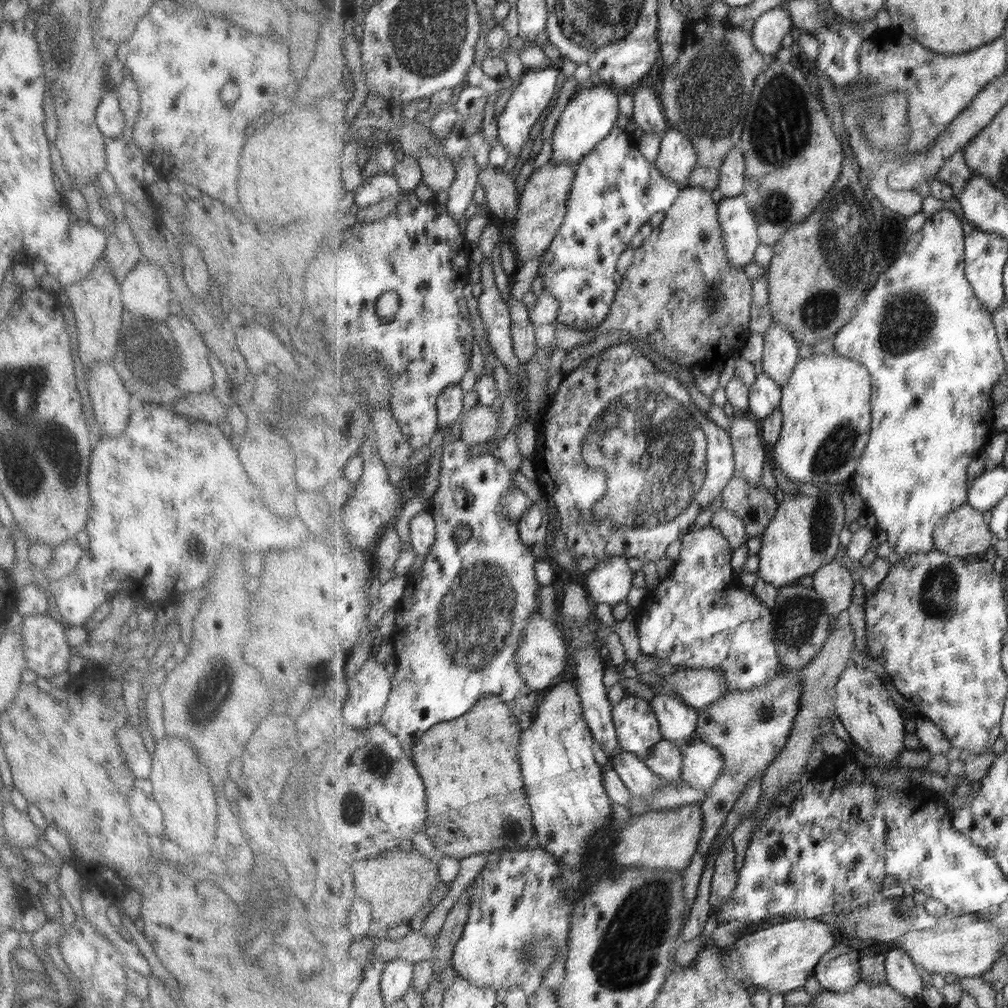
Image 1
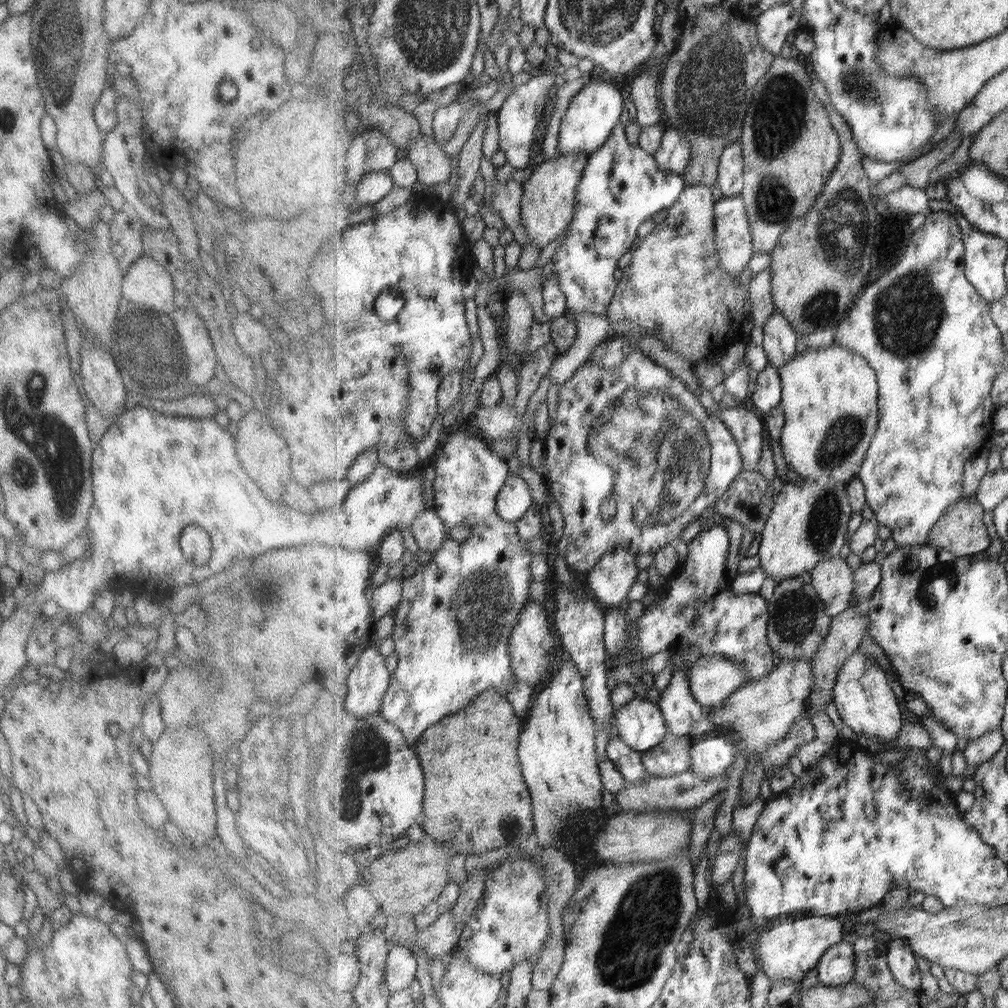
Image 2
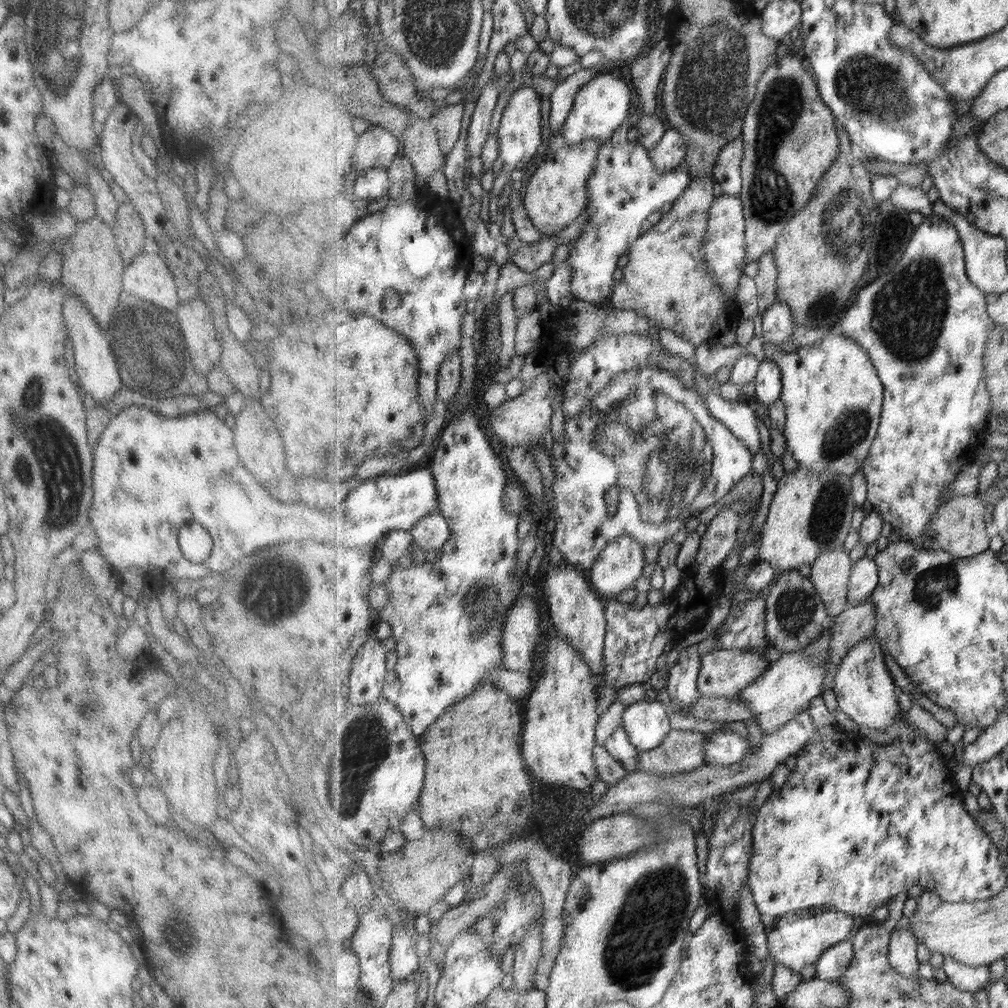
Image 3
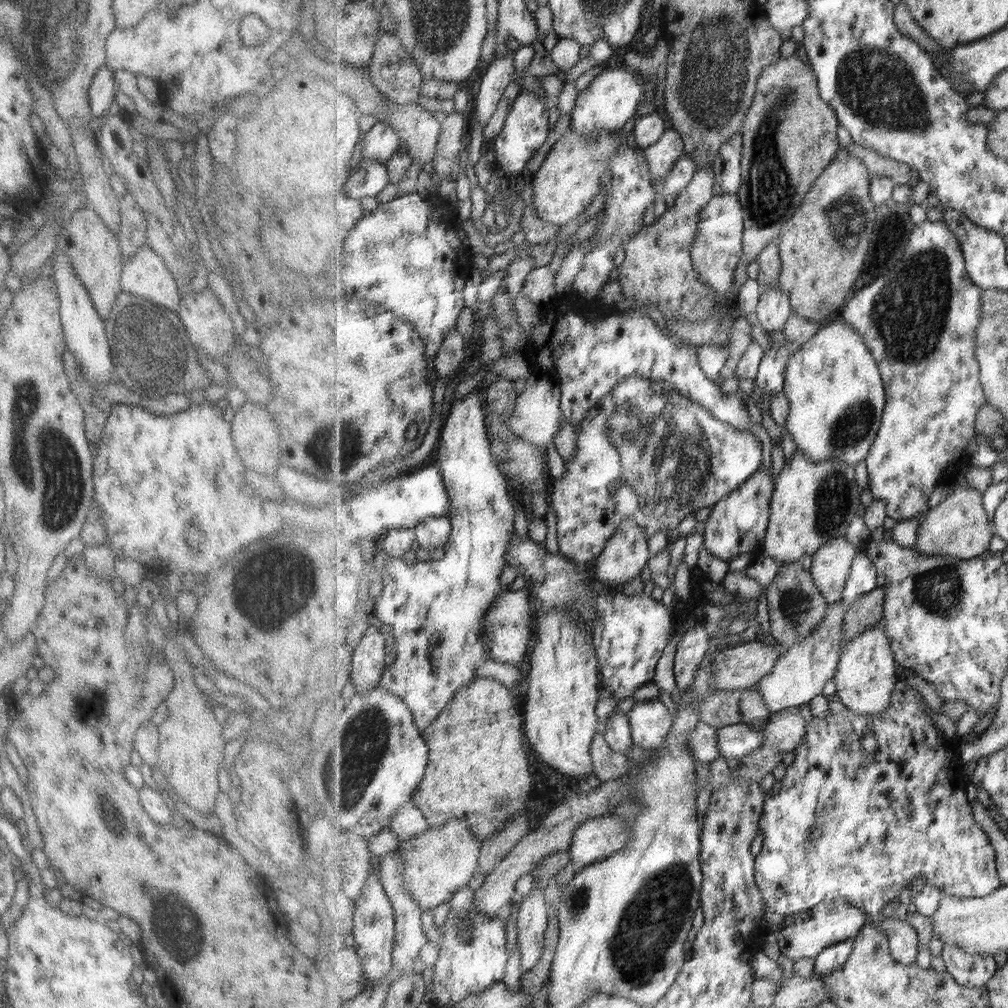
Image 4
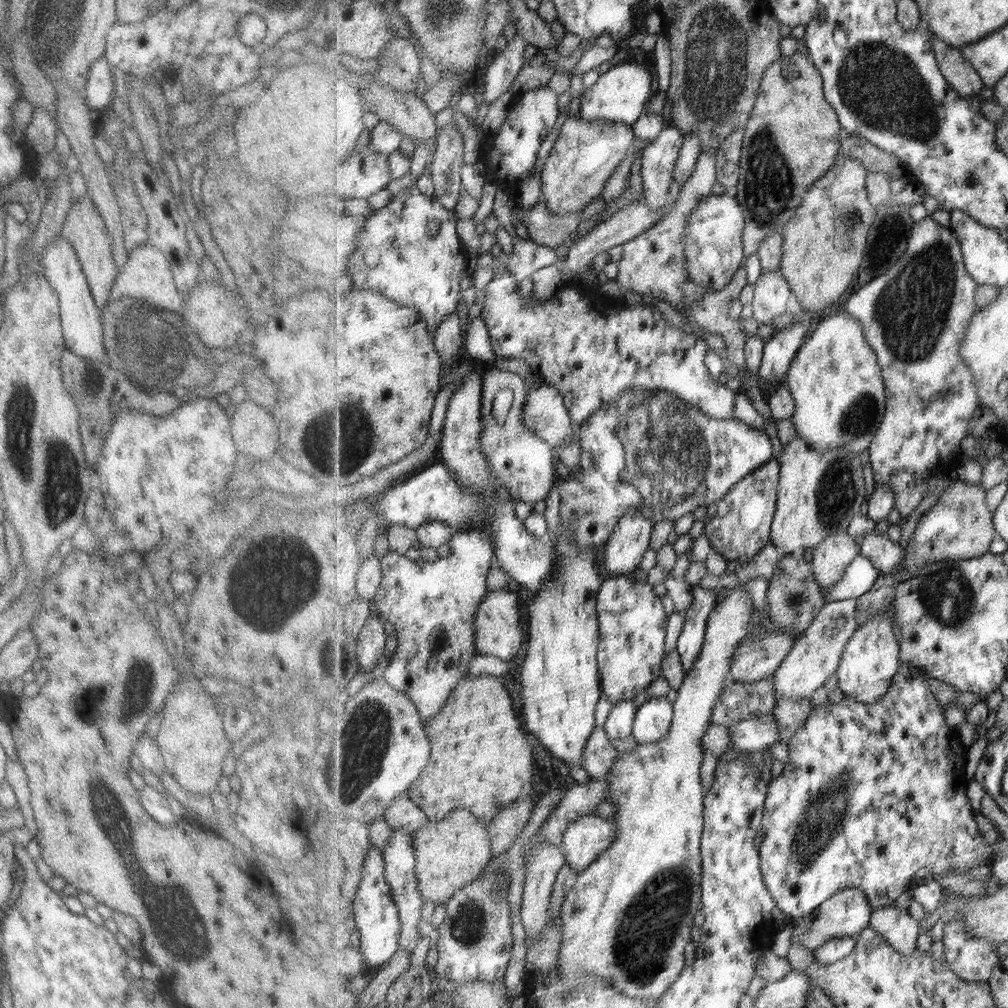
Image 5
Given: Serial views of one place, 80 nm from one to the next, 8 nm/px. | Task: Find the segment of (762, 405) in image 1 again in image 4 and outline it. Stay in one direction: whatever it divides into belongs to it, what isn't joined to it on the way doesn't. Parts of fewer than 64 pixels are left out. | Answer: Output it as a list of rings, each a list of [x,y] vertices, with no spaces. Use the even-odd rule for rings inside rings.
[[[791,341],[788,342],[781,347],[772,345],[761,361],[754,382],[765,394],[777,396],[779,392],[784,392],[787,361],[791,356],[791,348],[795,346]]]

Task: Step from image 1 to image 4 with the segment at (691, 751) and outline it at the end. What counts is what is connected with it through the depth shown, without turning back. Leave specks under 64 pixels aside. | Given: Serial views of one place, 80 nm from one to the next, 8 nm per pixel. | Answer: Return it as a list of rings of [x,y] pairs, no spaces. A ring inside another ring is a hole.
[[[731,724],[718,728],[718,747],[725,760],[742,759],[755,752],[764,741],[764,728],[750,724]]]

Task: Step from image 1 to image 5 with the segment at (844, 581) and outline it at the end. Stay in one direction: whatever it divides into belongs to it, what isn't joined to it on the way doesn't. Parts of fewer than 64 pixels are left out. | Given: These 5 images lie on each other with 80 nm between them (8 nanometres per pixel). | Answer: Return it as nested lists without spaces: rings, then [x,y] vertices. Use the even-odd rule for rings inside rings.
[[[847,529],[830,534],[812,552],[812,571],[823,588],[834,586],[847,572],[849,565],[860,555],[860,548]]]

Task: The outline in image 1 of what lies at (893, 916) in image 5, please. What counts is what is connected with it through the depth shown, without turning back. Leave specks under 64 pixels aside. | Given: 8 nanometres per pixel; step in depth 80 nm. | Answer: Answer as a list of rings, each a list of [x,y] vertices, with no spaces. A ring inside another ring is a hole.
[[[902,948],[889,949],[886,953],[888,983],[903,996],[918,998],[923,992],[921,969]]]

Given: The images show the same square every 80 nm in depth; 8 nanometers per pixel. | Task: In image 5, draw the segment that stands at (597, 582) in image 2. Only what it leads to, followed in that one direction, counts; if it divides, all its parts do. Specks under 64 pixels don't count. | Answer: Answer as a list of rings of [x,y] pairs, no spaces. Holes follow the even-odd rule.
[[[638,507],[629,508],[611,533],[603,552],[604,569],[613,576],[629,576],[640,568],[652,542],[654,522]]]

